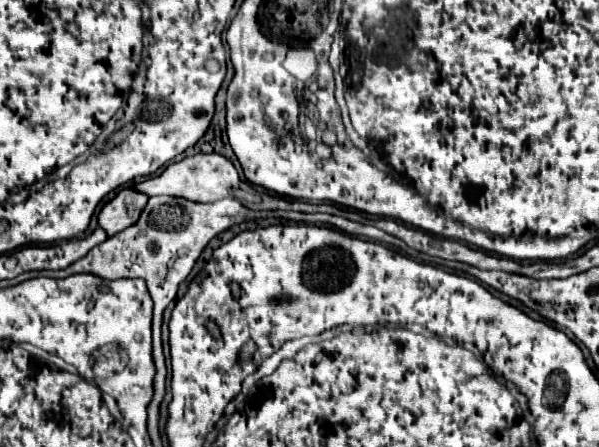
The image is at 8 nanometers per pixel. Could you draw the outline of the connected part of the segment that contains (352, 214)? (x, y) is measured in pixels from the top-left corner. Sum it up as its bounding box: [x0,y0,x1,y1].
[135,153,367,223]

